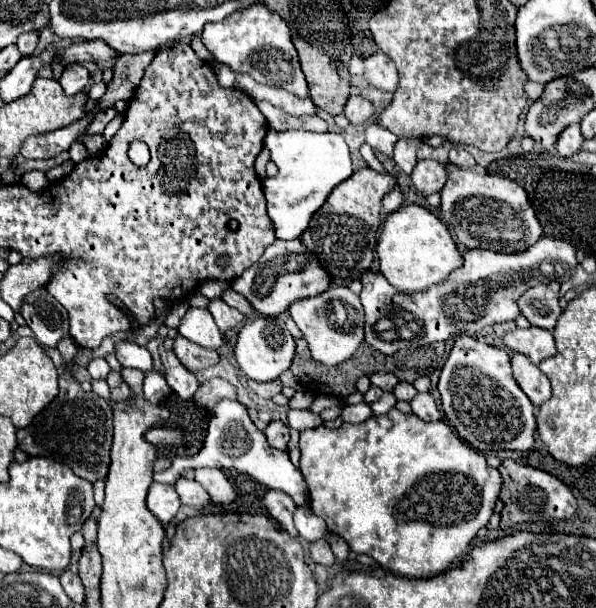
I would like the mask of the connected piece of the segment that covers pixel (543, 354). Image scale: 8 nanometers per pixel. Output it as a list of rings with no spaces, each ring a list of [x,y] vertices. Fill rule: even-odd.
[[[539,327],[515,329],[503,337],[503,345],[509,351],[517,351],[517,353],[527,355],[535,365],[557,353],[553,331],[539,329]]]

